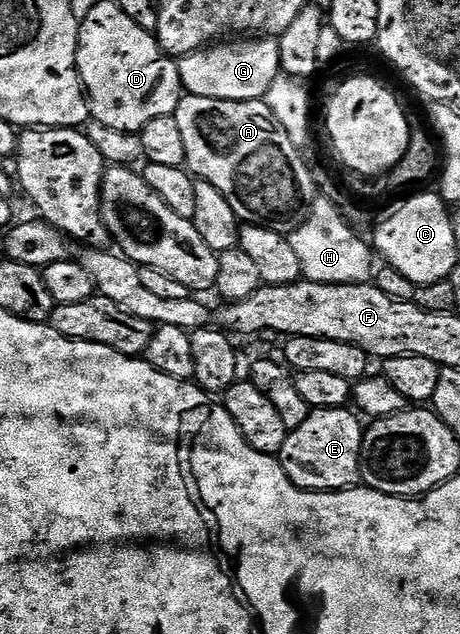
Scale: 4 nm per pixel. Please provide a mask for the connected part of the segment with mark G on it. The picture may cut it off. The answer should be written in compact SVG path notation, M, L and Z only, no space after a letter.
M234 39L231 45L214 43L178 61L183 90L189 95L225 101L256 101L265 98L272 79L280 76L282 64L277 40Z

